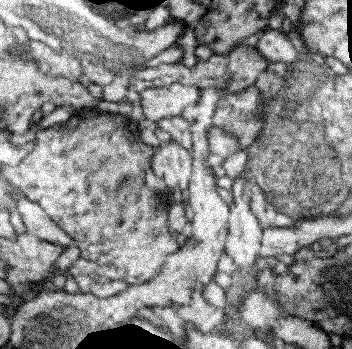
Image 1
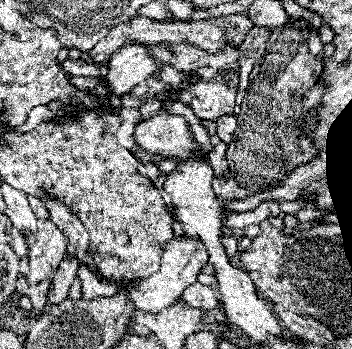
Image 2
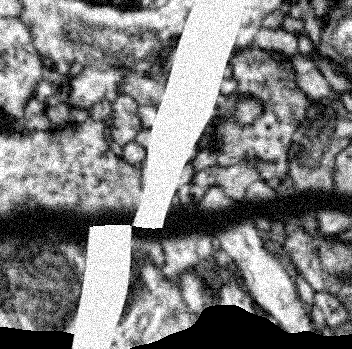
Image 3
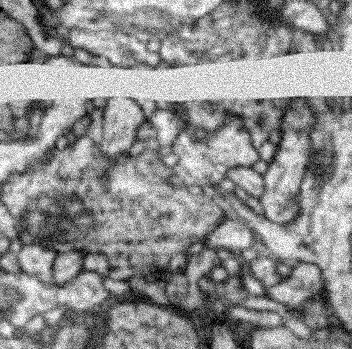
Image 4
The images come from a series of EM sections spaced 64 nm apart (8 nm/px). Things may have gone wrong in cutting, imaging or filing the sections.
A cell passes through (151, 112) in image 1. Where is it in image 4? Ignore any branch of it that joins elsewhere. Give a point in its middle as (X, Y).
(122, 116)

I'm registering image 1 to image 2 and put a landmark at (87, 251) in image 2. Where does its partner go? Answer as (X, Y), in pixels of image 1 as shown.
(80, 261)

